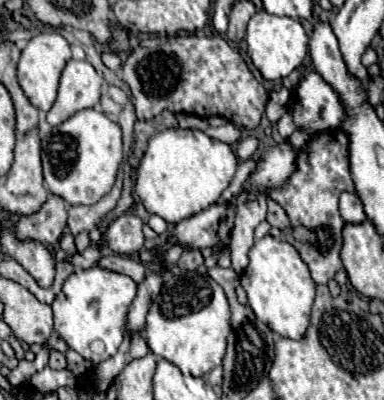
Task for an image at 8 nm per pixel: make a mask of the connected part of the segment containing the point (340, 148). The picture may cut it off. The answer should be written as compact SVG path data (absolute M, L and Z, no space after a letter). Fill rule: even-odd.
M340 128L314 134L298 152L296 172L290 176L288 188L270 192L270 198L278 202L290 218L290 228L284 228L280 238L298 250L316 284L328 284L328 280L342 270L340 250L344 220L338 210L338 196L342 192L356 192L350 176L348 146L350 138Z

